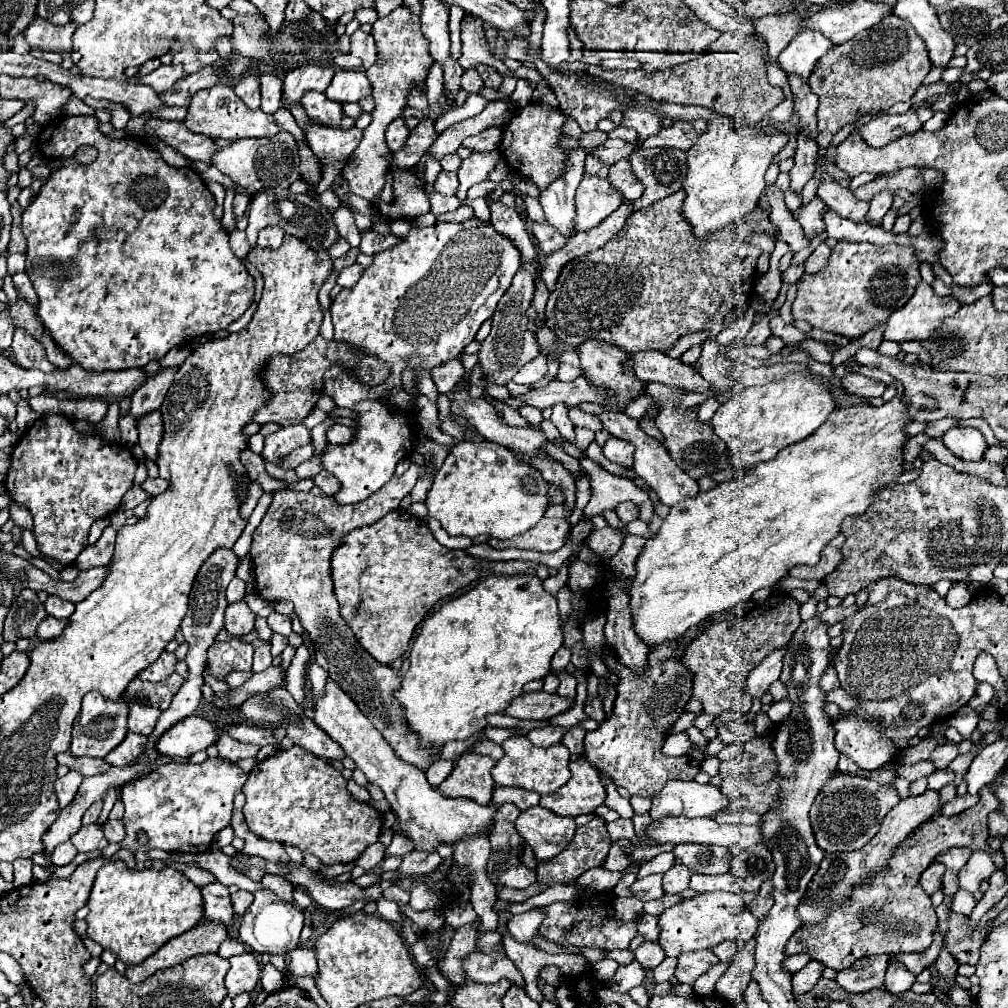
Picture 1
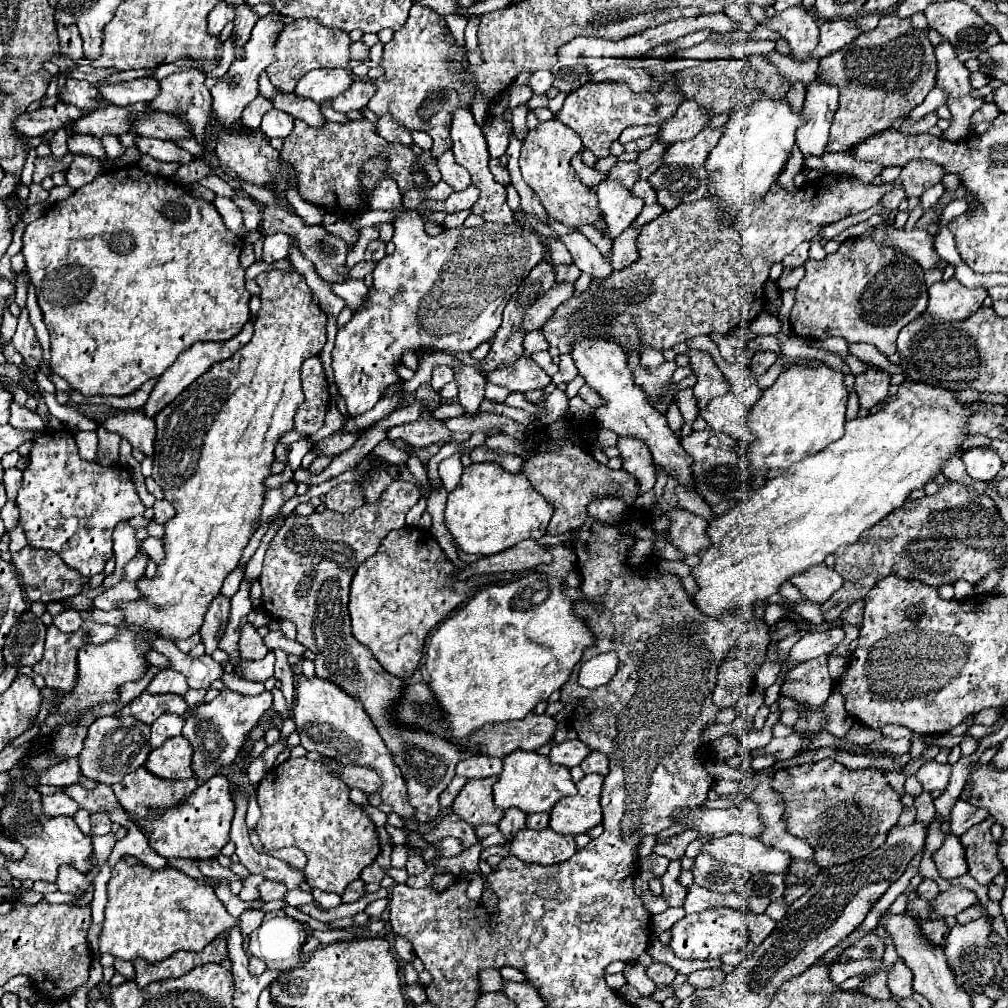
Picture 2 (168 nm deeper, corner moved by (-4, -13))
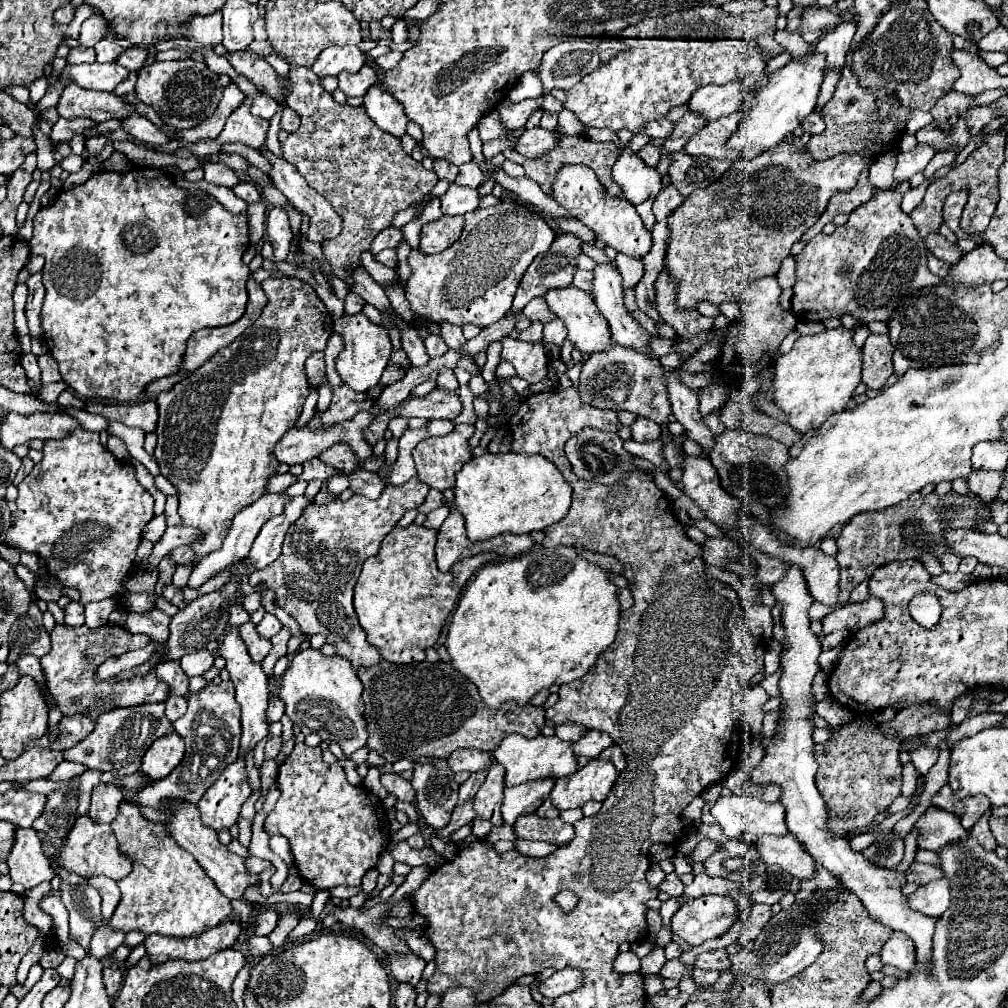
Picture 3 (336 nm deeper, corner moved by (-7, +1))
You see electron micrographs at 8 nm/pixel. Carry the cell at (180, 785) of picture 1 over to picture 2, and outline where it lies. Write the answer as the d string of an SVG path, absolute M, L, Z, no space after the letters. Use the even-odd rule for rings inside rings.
M213 776L207 780L191 796L175 804L173 808L165 808L165 812L157 812L157 808L149 808L149 816L135 818L135 826L145 834L149 846L163 858L191 858L191 860L207 860L217 858L221 848L229 842L229 828L235 814L235 804L229 794L229 780L225 776Z

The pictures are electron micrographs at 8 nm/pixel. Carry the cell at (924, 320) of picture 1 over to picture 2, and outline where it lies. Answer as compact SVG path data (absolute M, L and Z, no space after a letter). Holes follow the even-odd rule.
M955 278L929 286L925 316L933 320L965 320L973 316L987 296L985 288L965 288Z

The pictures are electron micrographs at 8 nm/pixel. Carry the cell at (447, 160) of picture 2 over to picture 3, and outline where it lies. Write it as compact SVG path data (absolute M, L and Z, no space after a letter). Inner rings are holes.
M466 162L460 166L460 174L454 180L458 186L466 186L466 188L478 188L484 182L484 174L480 170L480 166L476 162Z

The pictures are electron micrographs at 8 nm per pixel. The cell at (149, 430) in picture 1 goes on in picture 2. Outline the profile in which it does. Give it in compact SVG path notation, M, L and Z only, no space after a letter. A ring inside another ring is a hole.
M119 412L117 416L107 418L103 426L127 438L129 444L141 450L147 458L153 458L153 444L155 444L155 420L153 418L147 418L143 412Z

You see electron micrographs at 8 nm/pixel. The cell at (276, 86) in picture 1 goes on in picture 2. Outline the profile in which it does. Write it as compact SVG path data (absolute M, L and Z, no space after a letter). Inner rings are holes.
M269 110L265 116L263 116L263 122L261 122L261 132L267 136L267 138L285 138L289 136L289 132L293 130L293 116L289 116L287 112L277 112L277 110Z

